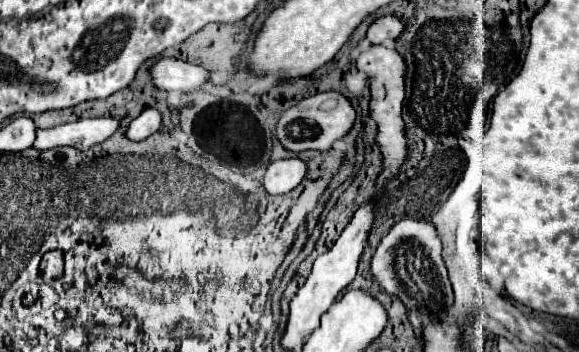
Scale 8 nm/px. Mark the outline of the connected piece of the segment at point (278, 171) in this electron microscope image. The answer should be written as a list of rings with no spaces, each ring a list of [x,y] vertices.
[[[298,158],[270,162],[264,174],[264,188],[268,194],[286,194],[302,182],[306,170],[306,164]]]

